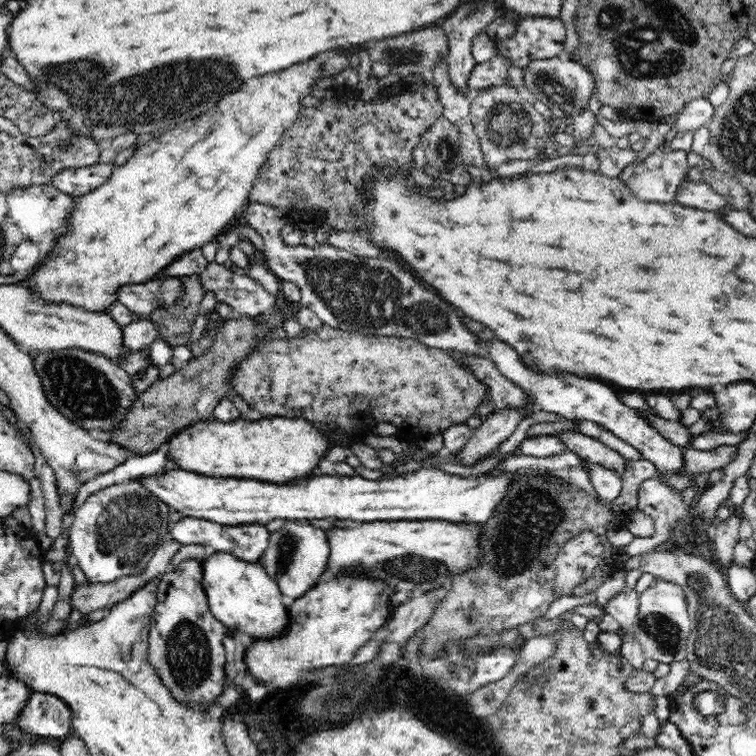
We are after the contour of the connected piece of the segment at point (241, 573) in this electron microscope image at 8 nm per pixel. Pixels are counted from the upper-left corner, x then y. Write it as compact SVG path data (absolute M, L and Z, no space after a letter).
M209 552L203 562L206 562L203 585L207 591L208 606L216 619L230 629L241 629L252 639L260 641L274 641L286 636L291 628L290 610L282 602L283 594L278 583L268 576L263 565L218 552Z

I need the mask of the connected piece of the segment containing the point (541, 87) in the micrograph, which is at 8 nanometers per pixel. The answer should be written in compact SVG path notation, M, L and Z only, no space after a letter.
M554 56L547 60L534 60L528 67L524 68L524 84L532 93L532 97L542 101L553 112L554 118L564 118L566 116L576 116L580 114L582 108L590 105L590 96L597 90L598 82L594 82L597 74L590 74L584 64L576 64L569 58Z

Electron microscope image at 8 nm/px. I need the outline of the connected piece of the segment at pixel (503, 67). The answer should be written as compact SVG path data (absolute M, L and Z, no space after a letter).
M497 54L490 58L488 62L478 64L470 76L468 86L477 91L489 86L500 86L506 84L508 80L508 69L513 64L502 55Z

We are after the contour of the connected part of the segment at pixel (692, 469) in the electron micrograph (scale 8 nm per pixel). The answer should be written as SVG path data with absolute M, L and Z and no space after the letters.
M720 446L720 448L714 448L714 450L684 450L681 472L688 479L694 479L697 475L723 469L729 462L732 462L736 450L735 446Z

